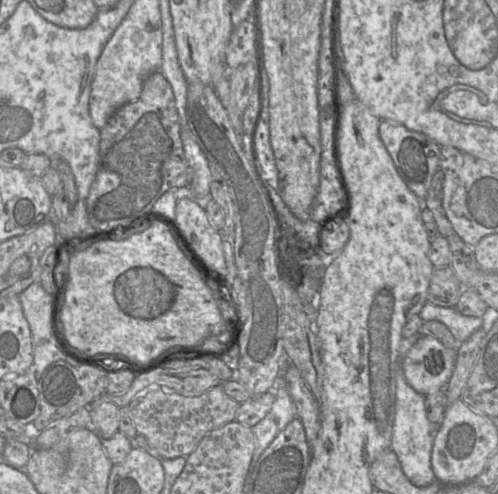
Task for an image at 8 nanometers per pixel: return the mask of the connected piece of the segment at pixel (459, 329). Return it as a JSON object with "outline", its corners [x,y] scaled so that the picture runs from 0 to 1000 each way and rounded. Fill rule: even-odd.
{"outline":[[[855,611],[841,640],[851,650],[873,648],[890,654],[924,694],[938,688],[968,660],[966,642],[928,638],[914,621],[888,621]]]}

